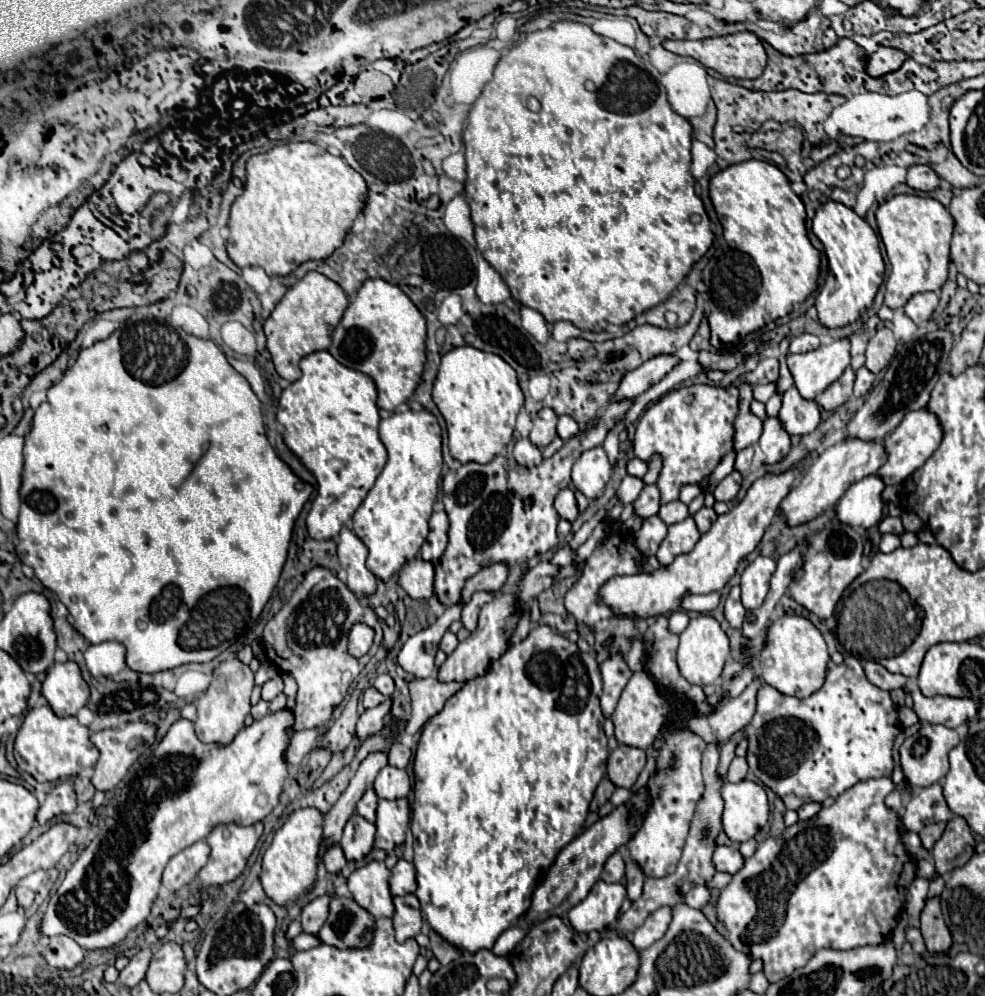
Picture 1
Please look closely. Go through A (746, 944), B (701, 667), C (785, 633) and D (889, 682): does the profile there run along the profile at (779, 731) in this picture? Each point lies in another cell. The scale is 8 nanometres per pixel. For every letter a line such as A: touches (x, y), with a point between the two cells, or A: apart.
A: touches (861, 780)
B: apart
C: touches (795, 695)
D: touches (871, 681)

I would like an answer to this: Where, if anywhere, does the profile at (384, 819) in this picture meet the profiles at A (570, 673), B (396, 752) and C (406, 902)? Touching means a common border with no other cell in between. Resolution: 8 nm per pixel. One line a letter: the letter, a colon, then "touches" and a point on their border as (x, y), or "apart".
A: touches (410, 820)
B: apart
C: apart

